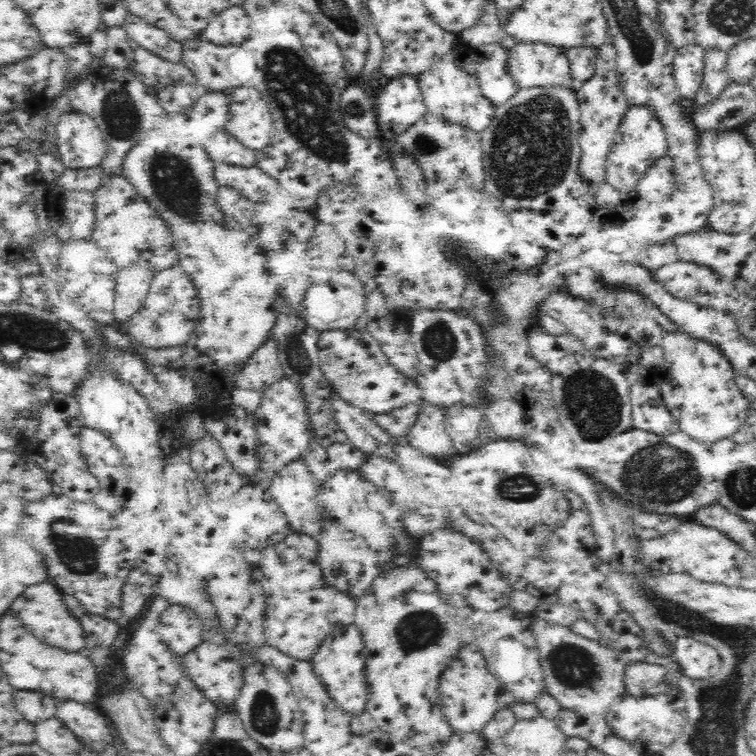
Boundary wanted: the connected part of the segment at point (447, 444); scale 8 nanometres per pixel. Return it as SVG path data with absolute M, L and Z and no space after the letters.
M428 402L420 405L421 410L406 436L406 442L435 458L446 453L452 446L452 440L443 424L446 408Z

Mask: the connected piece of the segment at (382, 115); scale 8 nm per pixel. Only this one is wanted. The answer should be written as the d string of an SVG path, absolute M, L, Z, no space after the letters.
M404 75L390 81L385 89L374 97L376 104L377 123L379 124L379 137L386 142L398 138L409 127L417 123L428 112L424 97L415 75Z

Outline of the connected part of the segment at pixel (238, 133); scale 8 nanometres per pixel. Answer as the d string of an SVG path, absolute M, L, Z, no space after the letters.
M235 87L230 90L230 107L223 130L252 151L269 147L274 134L271 110L258 90Z

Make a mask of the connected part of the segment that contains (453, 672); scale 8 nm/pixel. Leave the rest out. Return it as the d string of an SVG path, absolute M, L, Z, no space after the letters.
M467 642L461 651L454 654L446 672L440 675L437 691L440 708L443 713L446 712L446 716L450 716L448 722L456 734L480 732L498 711L515 707L515 696L505 688L501 679L490 672L479 648L471 649Z

